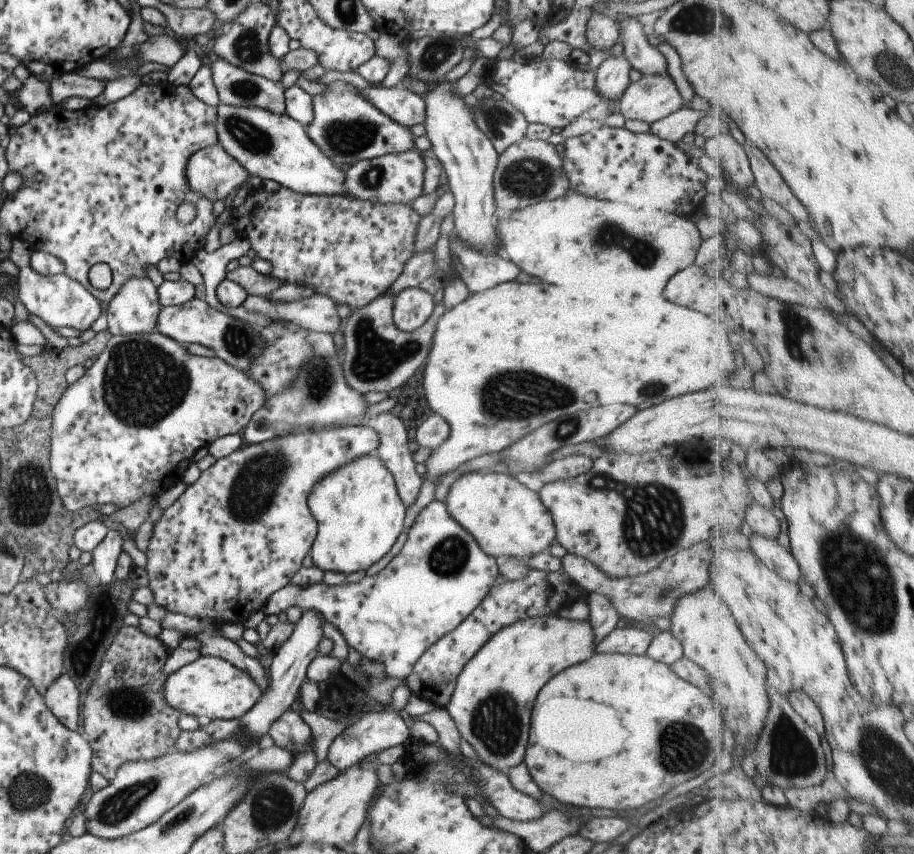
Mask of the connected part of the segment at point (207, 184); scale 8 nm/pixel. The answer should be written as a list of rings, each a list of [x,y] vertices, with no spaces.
[[[217,142],[215,145],[204,147],[196,151],[190,159],[187,160],[185,168],[186,182],[189,189],[196,196],[204,197],[211,203],[225,198],[235,192],[238,188],[248,184],[248,173],[241,164],[234,160]]]

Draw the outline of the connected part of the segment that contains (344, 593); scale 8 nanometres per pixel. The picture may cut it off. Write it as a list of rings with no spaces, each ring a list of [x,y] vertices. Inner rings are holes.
[[[434,500],[416,516],[398,555],[377,574],[365,575],[358,582],[333,586],[324,581],[310,586],[290,583],[277,590],[261,612],[269,616],[288,613],[290,606],[300,606],[305,610],[316,609],[341,632],[349,646],[368,659],[379,660],[387,668],[388,677],[406,678],[419,656],[446,633],[454,630],[484,600],[490,589],[497,584],[498,574],[500,571],[496,559],[486,554],[476,539],[450,516],[443,502]]]

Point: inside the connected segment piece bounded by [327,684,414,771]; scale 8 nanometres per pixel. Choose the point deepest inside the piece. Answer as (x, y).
(378, 731)

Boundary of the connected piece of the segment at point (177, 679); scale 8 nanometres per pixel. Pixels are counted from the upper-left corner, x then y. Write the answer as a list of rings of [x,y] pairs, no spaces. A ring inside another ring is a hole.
[[[204,654],[166,677],[163,697],[170,708],[198,720],[228,720],[242,718],[259,701],[263,689],[231,662]]]

